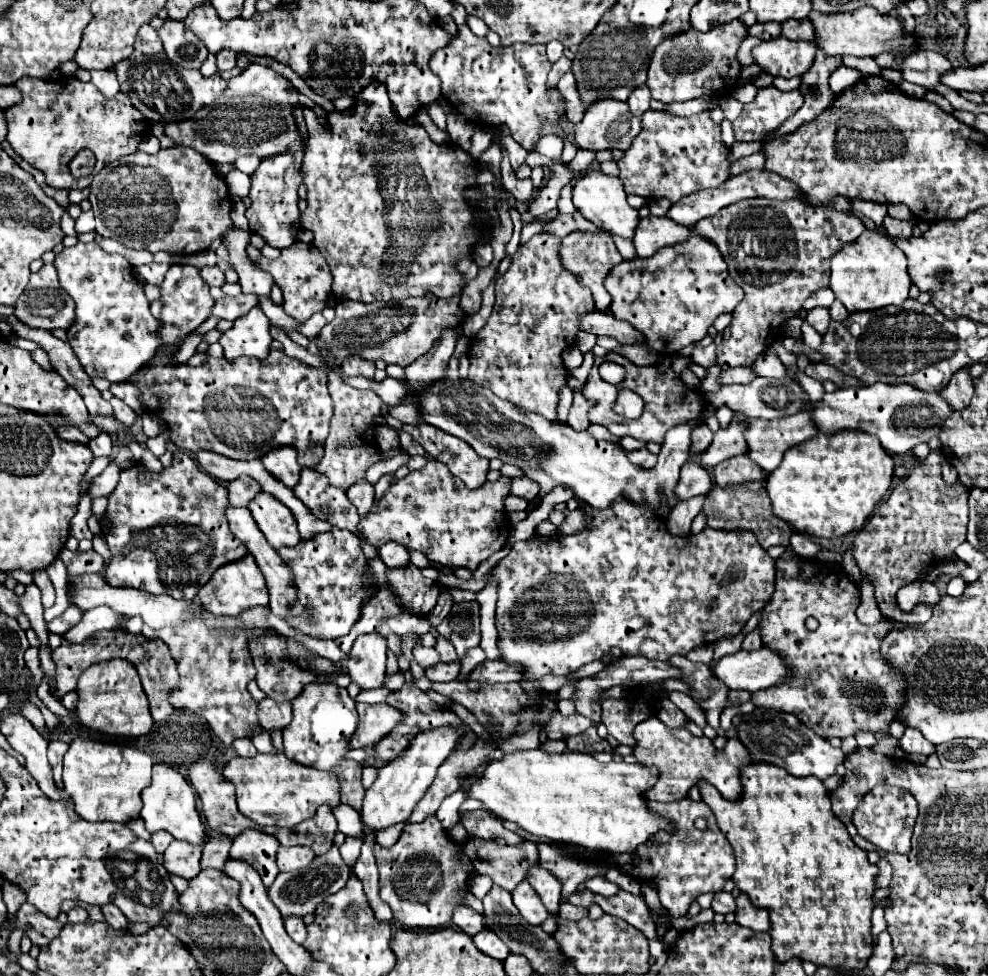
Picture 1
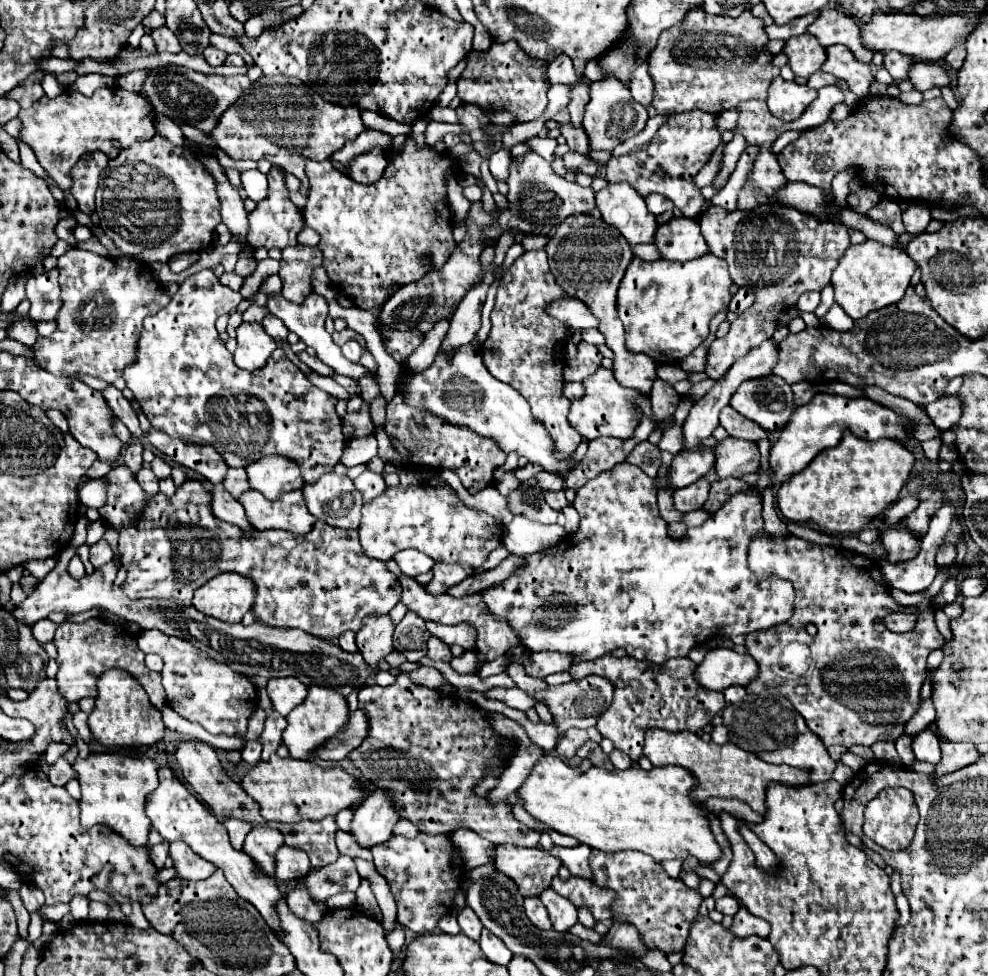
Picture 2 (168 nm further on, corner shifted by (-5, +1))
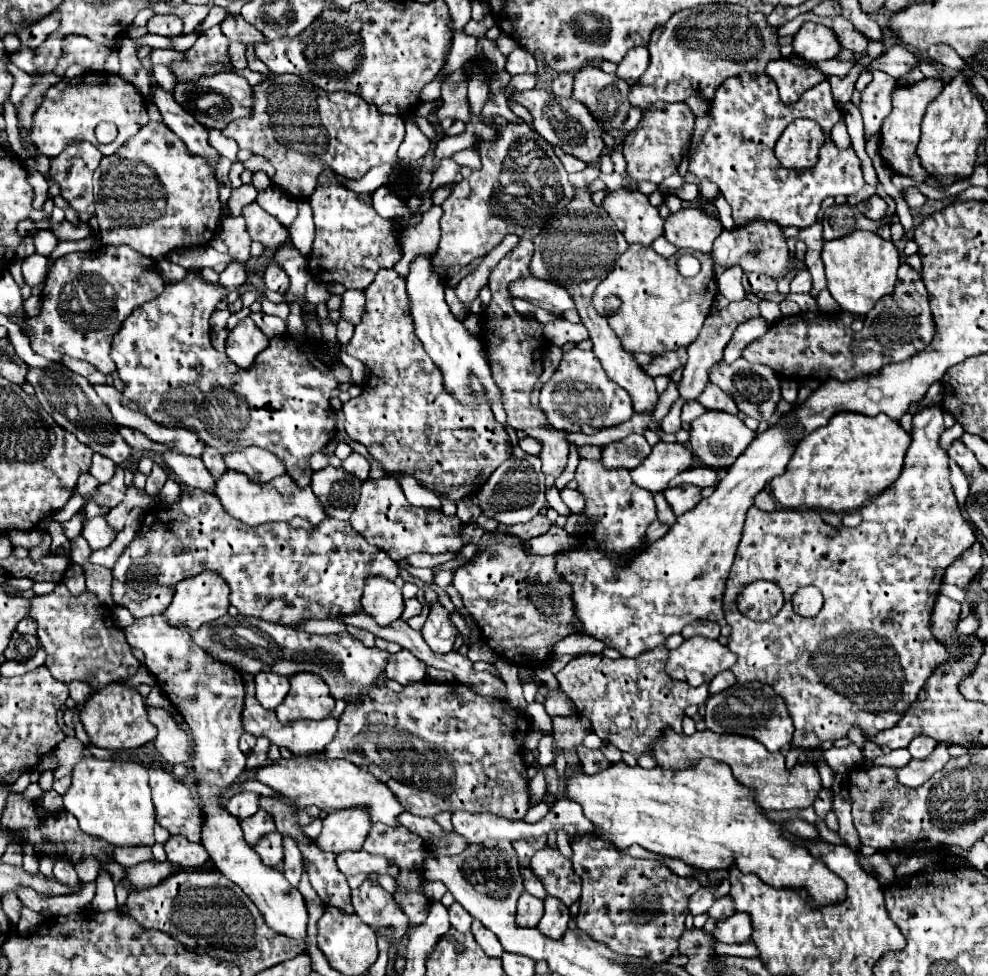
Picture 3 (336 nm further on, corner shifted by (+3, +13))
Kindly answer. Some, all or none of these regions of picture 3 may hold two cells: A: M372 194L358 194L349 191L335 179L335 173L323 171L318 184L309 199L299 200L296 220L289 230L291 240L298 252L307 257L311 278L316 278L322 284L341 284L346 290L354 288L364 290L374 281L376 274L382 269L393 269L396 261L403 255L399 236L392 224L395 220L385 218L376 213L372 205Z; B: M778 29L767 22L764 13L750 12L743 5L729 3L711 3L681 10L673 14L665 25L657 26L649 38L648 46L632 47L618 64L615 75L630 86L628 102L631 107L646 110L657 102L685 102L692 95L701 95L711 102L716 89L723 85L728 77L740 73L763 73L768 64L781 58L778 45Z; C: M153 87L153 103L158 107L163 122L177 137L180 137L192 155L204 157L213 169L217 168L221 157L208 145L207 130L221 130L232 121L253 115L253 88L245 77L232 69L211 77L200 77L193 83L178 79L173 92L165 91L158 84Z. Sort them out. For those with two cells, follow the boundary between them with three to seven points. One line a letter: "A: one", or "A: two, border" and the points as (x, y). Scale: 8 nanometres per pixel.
A: two, border (309, 199), (314, 235), (307, 257)
B: two, border (647, 46), (647, 68), (630, 86)
C: two, border (173, 92), (172, 96), (207, 129)

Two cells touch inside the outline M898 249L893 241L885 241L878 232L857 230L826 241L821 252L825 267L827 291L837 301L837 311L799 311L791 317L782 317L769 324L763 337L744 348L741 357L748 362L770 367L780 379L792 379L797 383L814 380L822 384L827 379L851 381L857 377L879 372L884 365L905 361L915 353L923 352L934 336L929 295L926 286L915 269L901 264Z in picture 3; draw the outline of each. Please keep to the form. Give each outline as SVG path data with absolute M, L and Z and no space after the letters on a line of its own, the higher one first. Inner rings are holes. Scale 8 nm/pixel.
M857 230L826 241L821 252L825 267L827 291L837 301L839 309L849 313L868 313L876 301L893 292L901 265L893 241L885 241L878 232Z
M904 262L898 268L893 292L876 301L868 313L849 313L841 309L832 312L800 310L796 315L782 317L769 324L768 332L748 344L741 357L748 362L770 367L780 379L792 379L797 383L814 380L822 384L831 378L845 382L877 373L884 365L905 361L915 353L923 352L931 344L934 332L929 295L921 274Z

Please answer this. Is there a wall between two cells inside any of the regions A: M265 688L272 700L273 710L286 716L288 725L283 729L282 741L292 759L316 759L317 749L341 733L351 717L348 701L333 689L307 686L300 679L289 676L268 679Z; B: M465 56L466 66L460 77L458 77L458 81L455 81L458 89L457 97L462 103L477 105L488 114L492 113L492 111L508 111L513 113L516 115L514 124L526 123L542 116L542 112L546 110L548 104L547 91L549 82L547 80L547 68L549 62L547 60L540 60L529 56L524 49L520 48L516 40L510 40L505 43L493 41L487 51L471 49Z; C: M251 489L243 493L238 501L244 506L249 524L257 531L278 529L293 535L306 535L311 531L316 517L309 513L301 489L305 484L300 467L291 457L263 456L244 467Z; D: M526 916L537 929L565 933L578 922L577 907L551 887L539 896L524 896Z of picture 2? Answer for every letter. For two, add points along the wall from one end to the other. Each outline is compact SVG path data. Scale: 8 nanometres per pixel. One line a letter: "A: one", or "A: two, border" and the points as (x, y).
A: two, border (309, 686), (304, 698), (286, 716)
B: one
C: two, border (251, 488), (261, 492), (269, 499), (285, 492), (296, 489), (300, 490)
D: two, border (539, 896), (547, 910), (553, 928)

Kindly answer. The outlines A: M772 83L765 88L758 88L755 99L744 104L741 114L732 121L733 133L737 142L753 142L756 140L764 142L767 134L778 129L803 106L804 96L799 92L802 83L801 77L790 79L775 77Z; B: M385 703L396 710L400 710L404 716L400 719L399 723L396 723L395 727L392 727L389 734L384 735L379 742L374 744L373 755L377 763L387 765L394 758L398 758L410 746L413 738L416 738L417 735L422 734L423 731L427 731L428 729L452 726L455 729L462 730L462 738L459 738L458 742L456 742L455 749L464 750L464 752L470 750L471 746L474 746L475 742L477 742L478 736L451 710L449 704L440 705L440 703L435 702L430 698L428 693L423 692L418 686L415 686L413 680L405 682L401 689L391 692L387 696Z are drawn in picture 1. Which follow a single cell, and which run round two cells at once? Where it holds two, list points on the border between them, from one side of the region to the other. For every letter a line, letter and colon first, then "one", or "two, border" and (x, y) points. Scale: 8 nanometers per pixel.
A: two, border (772, 85), (782, 90), (798, 89)
B: one

